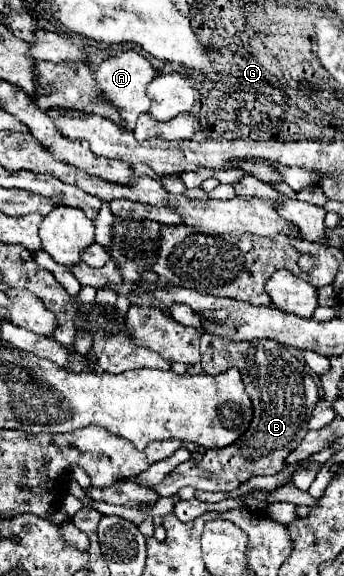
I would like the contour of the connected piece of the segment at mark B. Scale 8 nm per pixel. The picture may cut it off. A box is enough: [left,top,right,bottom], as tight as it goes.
[153,339,319,497]

